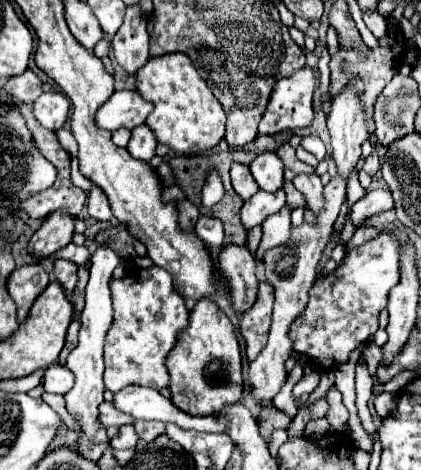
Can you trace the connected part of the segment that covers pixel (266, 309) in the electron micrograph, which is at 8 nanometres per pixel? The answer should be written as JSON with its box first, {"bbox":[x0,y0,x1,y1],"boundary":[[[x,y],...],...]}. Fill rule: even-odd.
{"bbox":[239,283,273,363],"boundary":[[[259,283],[255,305],[241,315],[239,331],[247,343],[247,361],[251,363],[267,343],[267,321],[271,319],[273,291],[269,283]]]}

